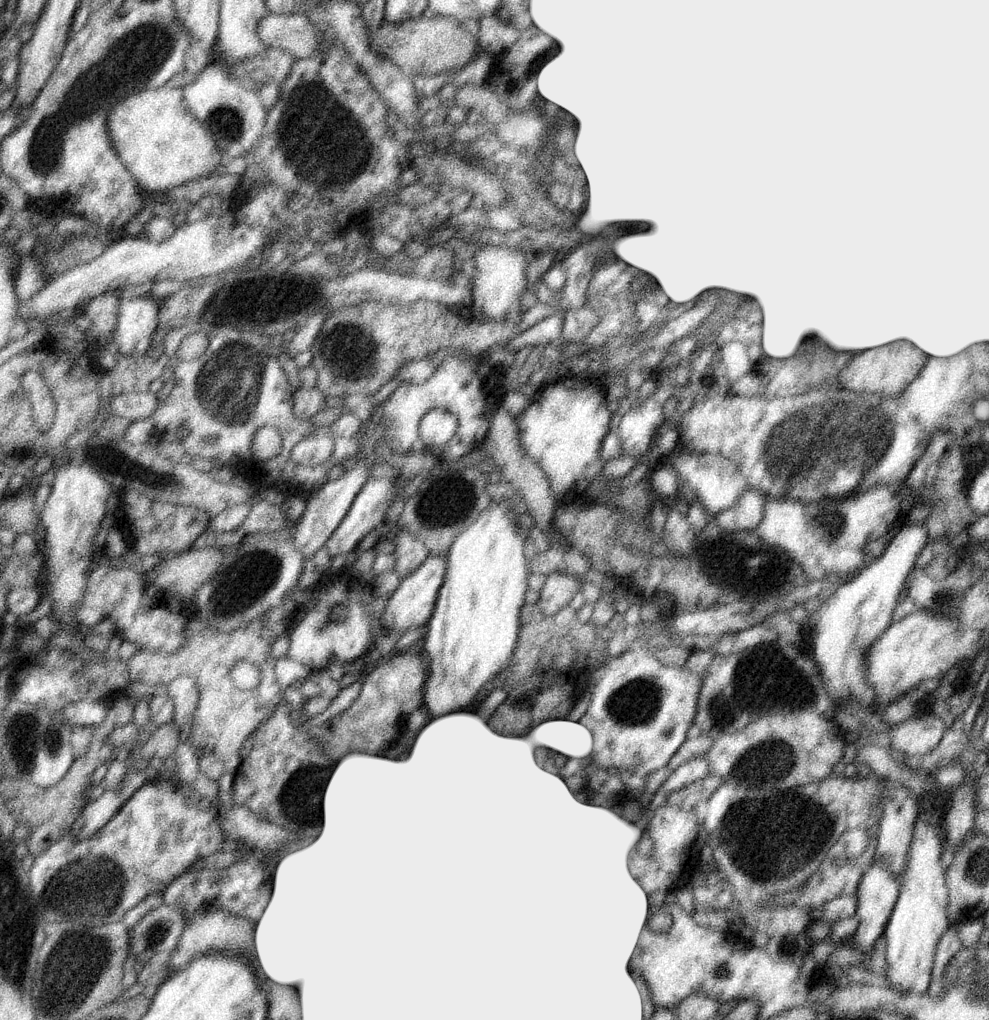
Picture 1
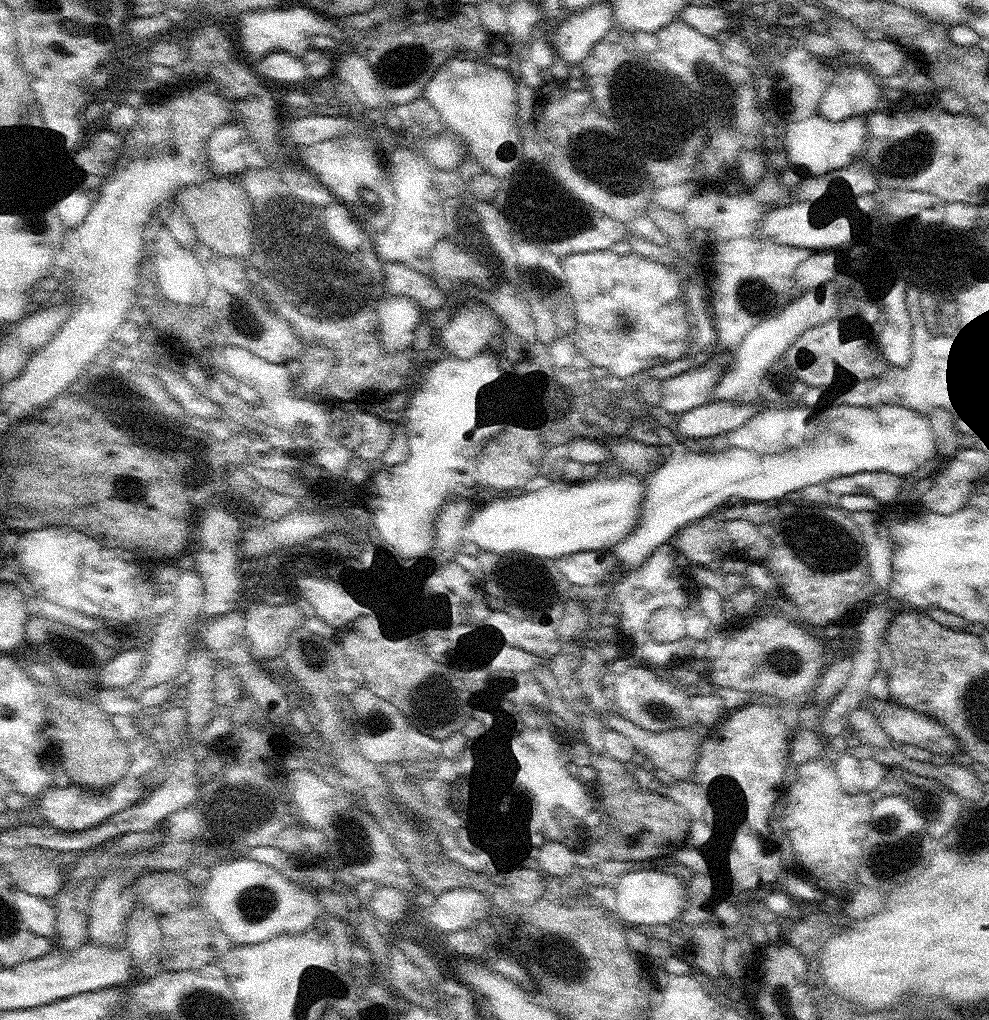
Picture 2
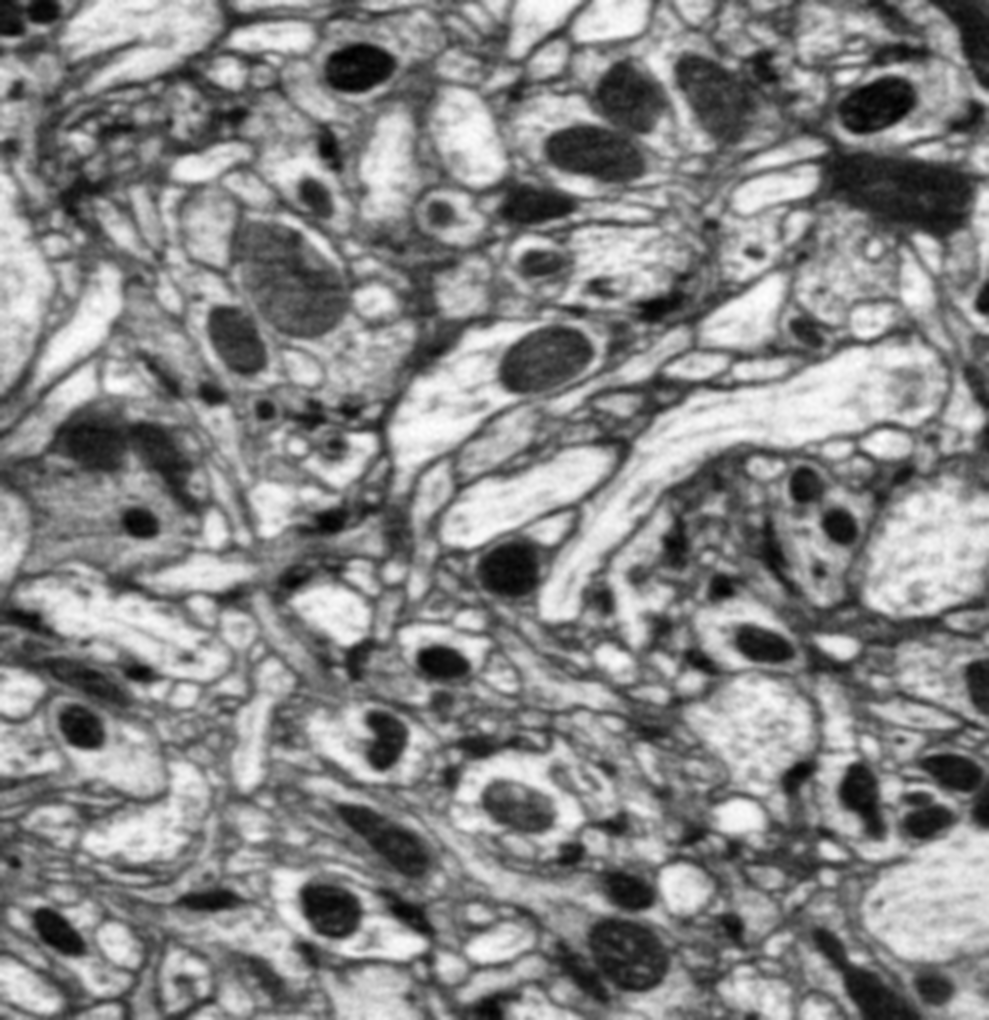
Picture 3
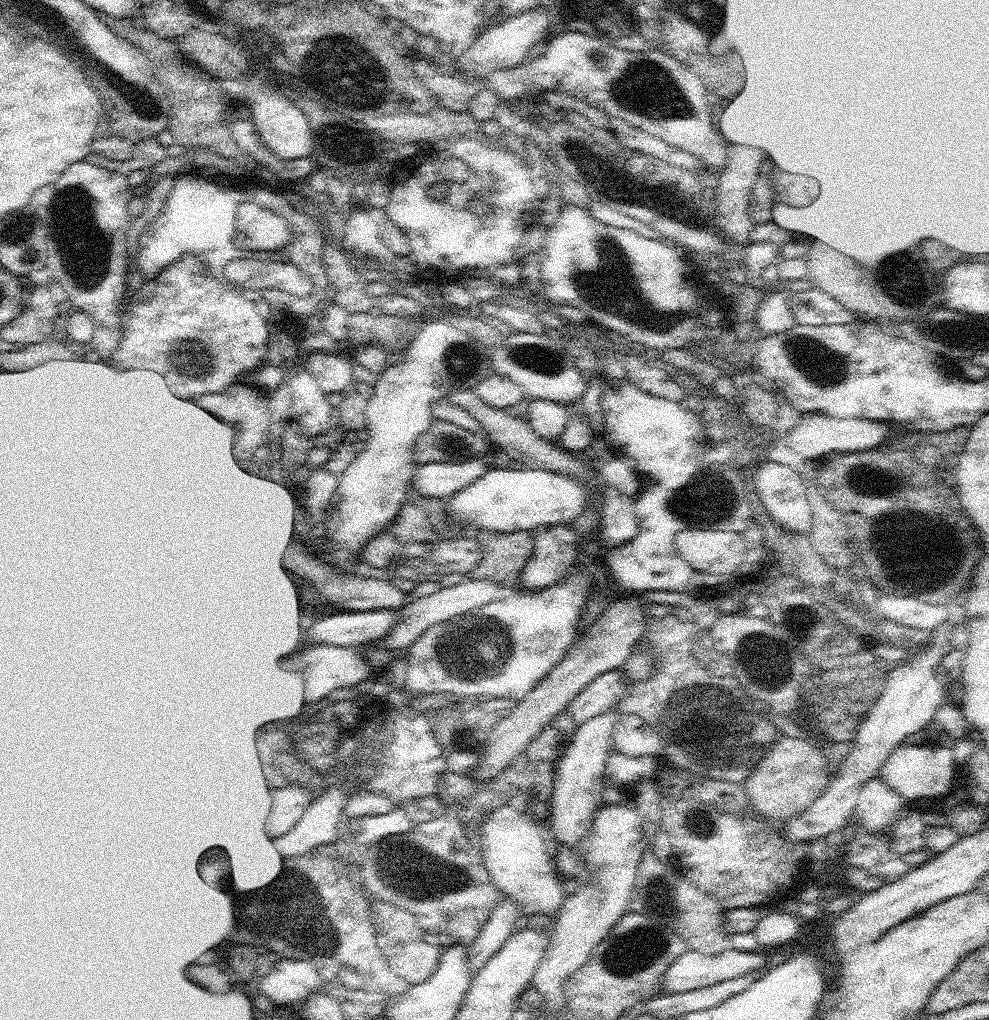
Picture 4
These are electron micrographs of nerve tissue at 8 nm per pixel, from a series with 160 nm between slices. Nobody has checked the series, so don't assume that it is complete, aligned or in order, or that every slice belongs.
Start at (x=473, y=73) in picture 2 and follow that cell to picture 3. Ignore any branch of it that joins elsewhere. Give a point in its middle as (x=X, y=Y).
(x=461, y=120)

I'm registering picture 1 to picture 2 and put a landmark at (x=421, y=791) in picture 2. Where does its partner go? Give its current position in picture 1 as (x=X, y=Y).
(x=261, y=318)

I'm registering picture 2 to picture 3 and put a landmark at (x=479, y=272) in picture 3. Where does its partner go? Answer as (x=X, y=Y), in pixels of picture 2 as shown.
(x=503, y=288)

